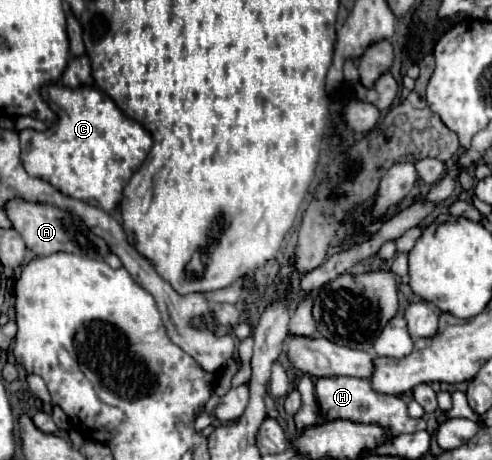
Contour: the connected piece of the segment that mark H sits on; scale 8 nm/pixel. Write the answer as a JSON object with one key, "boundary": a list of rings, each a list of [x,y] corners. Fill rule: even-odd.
{"boundary":[[[324,377],[316,381],[316,399],[320,405],[320,413],[324,421],[336,421],[336,419],[348,419],[354,423],[374,423],[384,427],[392,437],[414,433],[420,429],[426,429],[424,419],[412,419],[406,413],[406,403],[400,397],[376,393],[372,395],[372,385],[366,379],[354,379],[354,377]]]}

